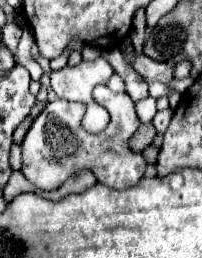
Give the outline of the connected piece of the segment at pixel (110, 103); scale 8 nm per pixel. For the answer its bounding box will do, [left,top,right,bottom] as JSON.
[21,84,147,190]

